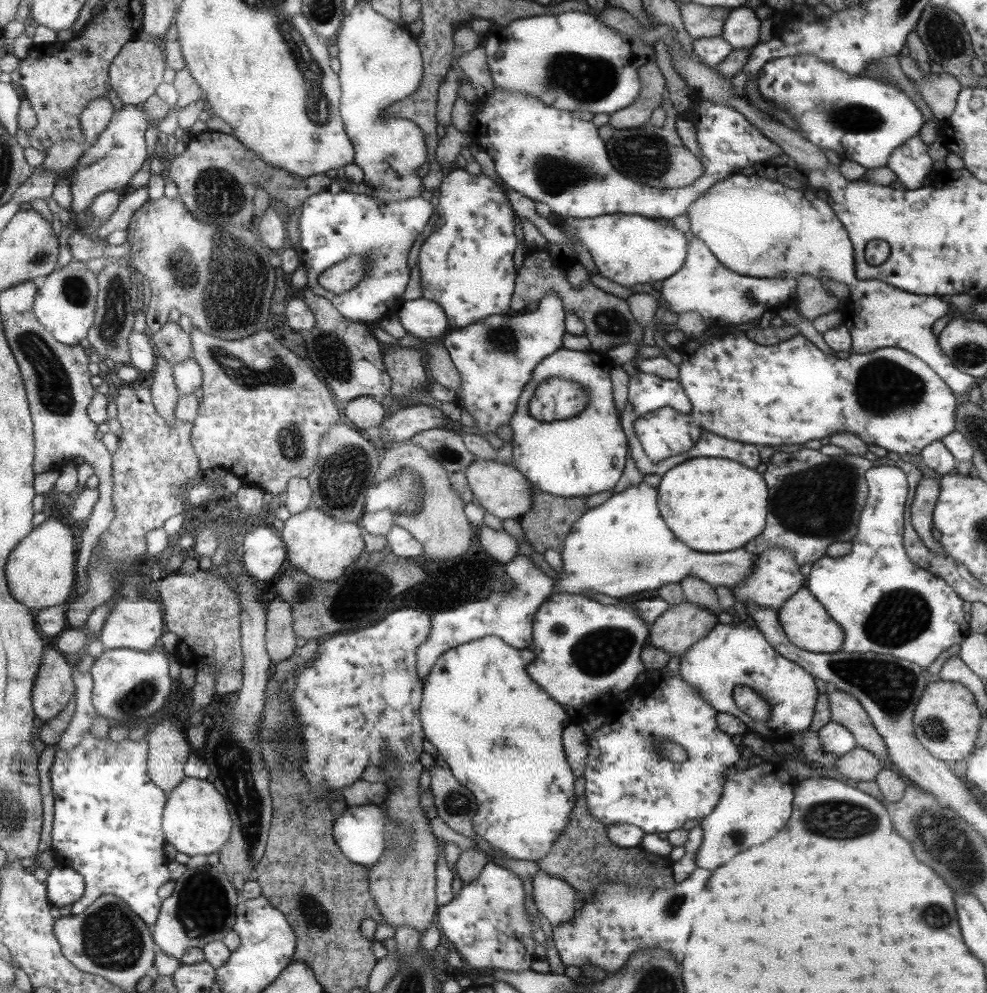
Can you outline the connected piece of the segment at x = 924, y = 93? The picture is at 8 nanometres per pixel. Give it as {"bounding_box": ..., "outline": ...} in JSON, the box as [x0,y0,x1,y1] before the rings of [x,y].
{"bounding_box":[898,55,960,123],"outline":[[[898,55],[898,61],[903,74],[914,84],[934,118],[940,123],[949,118],[960,89],[957,79],[943,71],[921,76],[917,63],[909,56]]]}

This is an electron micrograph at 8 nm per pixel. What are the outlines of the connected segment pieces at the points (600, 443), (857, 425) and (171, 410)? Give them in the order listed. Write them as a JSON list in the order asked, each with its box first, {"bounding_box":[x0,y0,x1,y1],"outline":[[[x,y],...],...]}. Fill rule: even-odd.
[{"bounding_box":[508,346,627,497],"outline":[[[564,346],[545,357],[536,368],[532,370],[532,380],[524,386],[520,400],[516,406],[516,412],[509,418],[508,426],[512,430],[512,464],[524,475],[531,485],[535,485],[547,494],[558,497],[591,496],[603,490],[611,490],[613,485],[620,480],[627,456],[627,444],[625,444],[624,429],[619,426],[615,400],[611,400],[610,374],[601,368],[602,361],[596,359],[591,352],[573,352]],[[546,378],[562,378],[576,382],[586,392],[586,405],[567,420],[555,420],[555,422],[539,422],[527,414],[528,398],[534,388]]]},{"bounding_box":[633,333,957,462],"outline":[[[797,333],[795,336],[784,341],[779,341],[774,345],[755,344],[751,340],[747,340],[745,336],[738,334],[728,334],[720,338],[701,338],[700,340],[689,339],[685,344],[679,346],[677,350],[680,363],[678,364],[677,381],[684,389],[684,393],[692,403],[692,408],[687,414],[679,414],[669,406],[663,406],[659,410],[646,412],[639,416],[633,423],[633,429],[636,431],[637,438],[645,451],[646,457],[651,462],[662,461],[665,457],[677,458],[684,456],[685,452],[699,442],[702,432],[710,432],[711,434],[720,435],[721,438],[729,438],[729,440],[737,440],[737,442],[745,442],[745,444],[755,445],[763,444],[763,446],[777,446],[782,444],[803,444],[807,440],[819,440],[825,438],[831,433],[845,431],[854,434],[859,440],[866,445],[875,444],[888,452],[895,454],[919,454],[921,449],[932,444],[940,438],[952,433],[955,428],[953,422],[953,411],[957,402],[957,397],[952,393],[951,388],[944,382],[944,379],[937,375],[927,364],[925,364],[916,355],[900,348],[887,347],[874,350],[865,354],[855,354],[850,352],[847,359],[839,359],[833,355],[824,354],[819,351],[813,343],[810,343],[802,334]]]},{"bounding_box":[151,352,181,425],"outline":[[[158,352],[157,362],[152,374],[151,386],[154,405],[157,412],[167,420],[169,425],[175,425],[175,420],[178,420],[176,412],[181,394],[171,369],[173,364],[170,364],[168,358],[165,358],[160,352]]]}]

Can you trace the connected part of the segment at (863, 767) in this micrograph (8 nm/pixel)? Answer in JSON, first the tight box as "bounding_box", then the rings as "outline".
{"bounding_box":[834,747,882,782],"outline":[[[856,747],[844,756],[838,757],[834,769],[843,776],[857,782],[874,780],[878,770],[882,768],[880,762],[871,752]]]}

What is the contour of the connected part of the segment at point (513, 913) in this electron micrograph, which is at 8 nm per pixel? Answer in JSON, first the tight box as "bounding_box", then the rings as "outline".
{"bounding_box":[435,861,533,974],"outline":[[[489,861],[482,868],[479,876],[469,884],[463,884],[457,896],[447,905],[441,905],[435,914],[439,932],[453,943],[462,962],[484,974],[497,969],[518,971],[529,969],[533,960],[533,941],[527,915],[523,912],[523,888],[521,881],[515,878],[508,869]]]}

